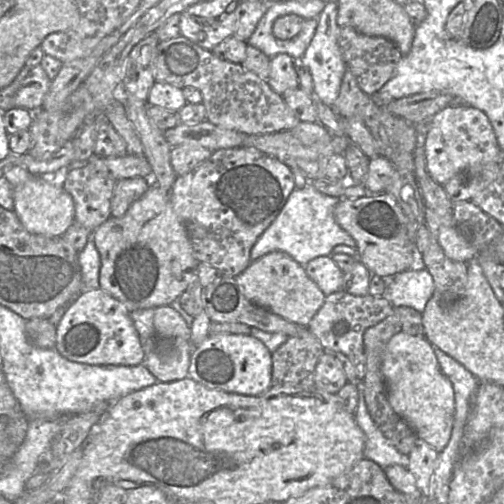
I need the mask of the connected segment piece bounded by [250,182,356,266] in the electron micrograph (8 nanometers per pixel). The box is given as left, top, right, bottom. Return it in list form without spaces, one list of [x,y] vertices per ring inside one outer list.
[[[309,182],[302,188],[295,189],[278,216],[252,247],[251,261],[273,251],[282,251],[305,266],[314,258],[331,256],[333,248],[337,245],[356,248],[356,241],[339,226],[333,214],[334,207],[341,199],[343,198],[322,194]]]

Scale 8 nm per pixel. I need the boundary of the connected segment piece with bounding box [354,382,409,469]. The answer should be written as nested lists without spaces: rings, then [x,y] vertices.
[[[358,385],[358,406],[354,412],[357,425],[365,435],[364,457],[379,464],[382,468],[400,465],[407,469],[409,457],[399,452],[383,435],[371,418],[364,399],[363,385]]]

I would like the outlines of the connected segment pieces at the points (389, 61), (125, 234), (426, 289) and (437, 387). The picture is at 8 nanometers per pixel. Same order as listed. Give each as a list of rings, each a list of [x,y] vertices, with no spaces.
[[[347,26],[340,27],[338,44],[347,68],[354,75],[359,88],[367,95],[375,94],[395,74],[402,58],[399,48],[389,39],[359,33]]]
[[[156,184],[133,202],[123,216],[110,217],[98,226],[92,232],[92,240],[100,255],[99,287],[121,302],[130,313],[171,305],[190,284],[198,282],[200,261],[193,254],[187,229],[173,209],[170,193]]]
[[[421,264],[387,279],[382,297],[394,308],[407,306],[422,313],[434,293],[433,277]]]
[[[394,335],[383,355],[382,372],[388,401],[395,413],[411,426],[419,440],[441,452],[452,435],[455,394],[451,381],[441,370],[433,345],[422,336]]]

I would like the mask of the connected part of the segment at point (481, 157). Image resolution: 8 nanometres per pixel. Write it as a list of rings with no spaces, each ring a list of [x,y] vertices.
[[[465,103],[452,104],[430,120],[425,141],[427,172],[439,185],[445,185],[466,168],[501,160],[496,135],[486,114]]]

